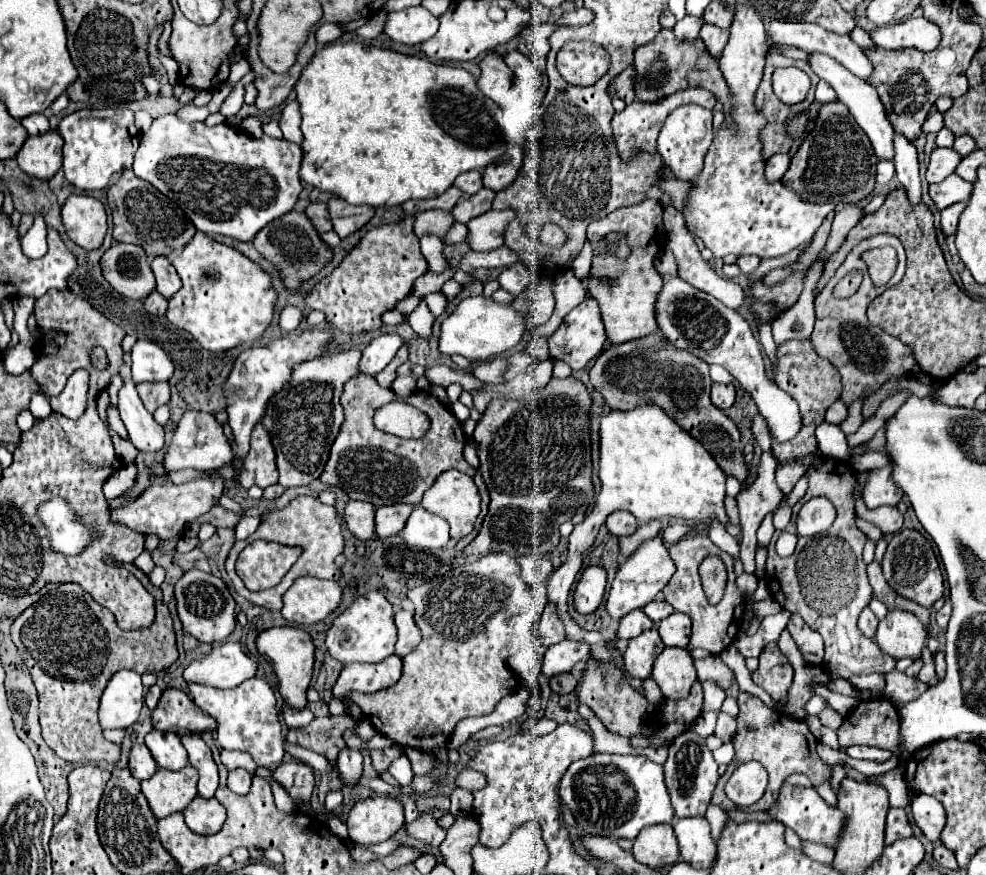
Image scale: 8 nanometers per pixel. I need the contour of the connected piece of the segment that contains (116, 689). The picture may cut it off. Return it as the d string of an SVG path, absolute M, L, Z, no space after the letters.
M118 671L108 681L100 699L102 729L126 729L138 721L144 705L144 685L134 671Z

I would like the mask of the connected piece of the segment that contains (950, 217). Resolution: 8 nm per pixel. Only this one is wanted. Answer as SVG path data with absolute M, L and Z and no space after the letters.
M954 203L954 205L950 205L950 207L946 207L946 209L942 211L942 231L944 231L946 235L956 233L958 219L960 219L964 207L966 207L964 203Z

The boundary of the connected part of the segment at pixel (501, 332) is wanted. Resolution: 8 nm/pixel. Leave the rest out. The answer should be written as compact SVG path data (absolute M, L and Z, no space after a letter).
M482 295L466 297L442 321L440 337L438 337L438 351L448 357L462 355L470 361L488 361L514 349L516 343L520 343L524 329L526 329L526 321L514 311L512 305L506 305L506 307L496 305L492 299L486 299Z

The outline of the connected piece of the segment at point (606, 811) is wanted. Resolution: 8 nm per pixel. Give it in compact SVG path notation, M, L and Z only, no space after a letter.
M594 753L588 759L580 759L570 765L560 781L558 793L568 805L578 821L578 827L590 835L604 835L604 837L628 837L634 839L640 829L654 823L670 823L674 817L674 809L670 805L670 797L664 785L662 765L652 763L644 755L600 755Z

